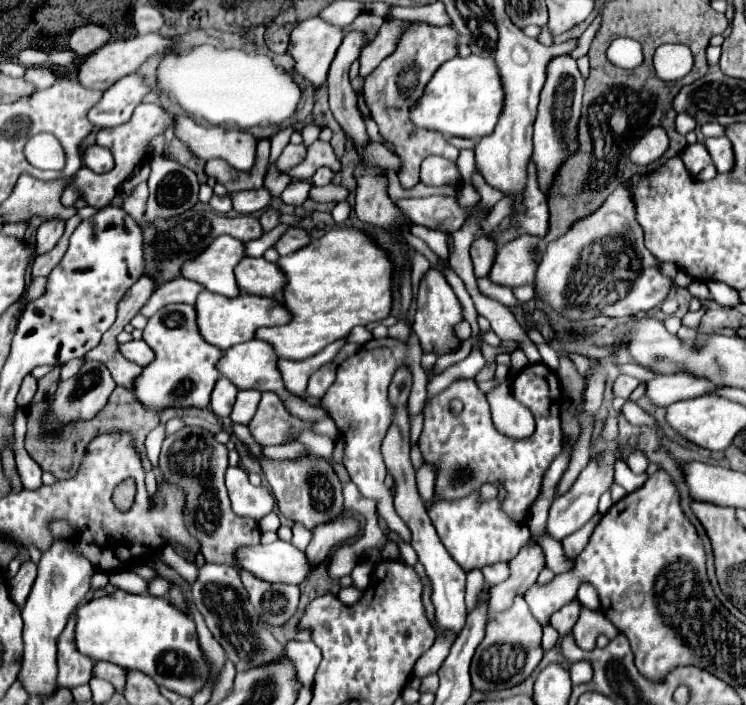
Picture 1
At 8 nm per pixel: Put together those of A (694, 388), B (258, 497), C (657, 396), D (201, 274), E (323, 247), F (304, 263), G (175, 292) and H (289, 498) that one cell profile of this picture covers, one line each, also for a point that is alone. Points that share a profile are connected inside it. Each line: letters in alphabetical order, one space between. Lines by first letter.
A C
B
D
E F
G
H

